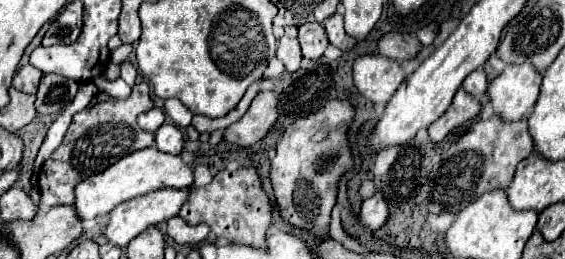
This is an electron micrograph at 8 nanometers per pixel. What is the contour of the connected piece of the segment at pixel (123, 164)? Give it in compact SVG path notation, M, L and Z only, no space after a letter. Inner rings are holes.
M157 148L137 150L109 166L107 170L99 172L97 176L89 176L87 180L81 180L75 186L75 212L79 220L91 220L101 214L109 214L115 206L121 202L127 202L135 196L143 196L147 192L159 190L159 188L191 188L193 184L193 170L183 164L179 156L171 156L165 152L159 152Z

